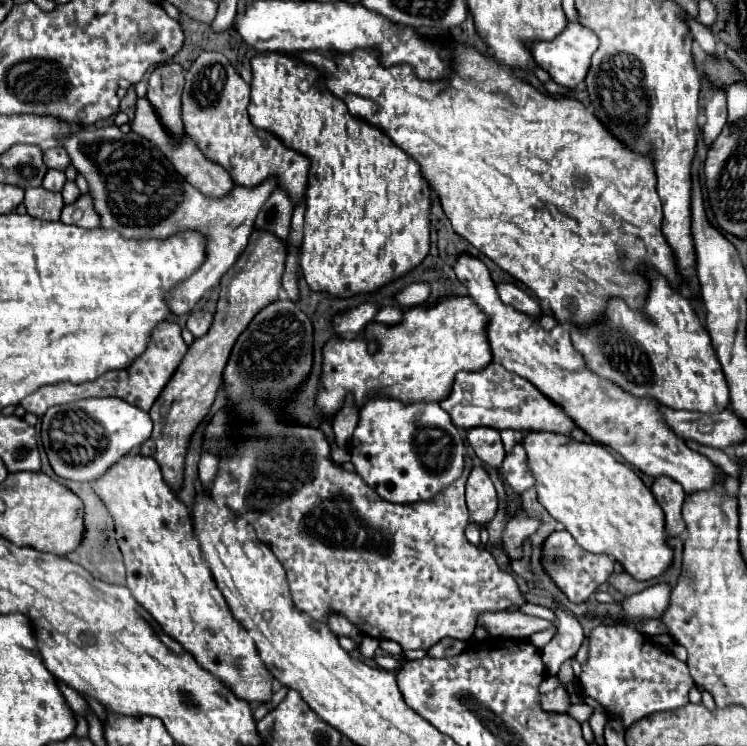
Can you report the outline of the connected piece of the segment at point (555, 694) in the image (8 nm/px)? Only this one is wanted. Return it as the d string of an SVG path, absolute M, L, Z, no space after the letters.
M556 688L556 690L548 692L548 694L544 694L540 704L548 712L566 712L572 702L570 702L570 696L568 696L566 688Z

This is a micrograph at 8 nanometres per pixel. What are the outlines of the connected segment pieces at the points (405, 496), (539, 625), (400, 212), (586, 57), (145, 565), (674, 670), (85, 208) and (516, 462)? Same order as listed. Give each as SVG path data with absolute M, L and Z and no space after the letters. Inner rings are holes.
M370 400L360 410L360 420L352 436L352 464L356 474L388 502L406 504L418 500L432 500L438 492L454 484L464 472L464 440L454 428L446 410L438 402L430 404L398 404L398 400Z
M518 610L486 612L478 618L478 624L482 624L496 638L528 638L534 632L552 628L552 622L520 614Z
M268 52L264 56L256 54L252 58L252 94L250 94L250 104L248 104L248 114L250 120L256 128L264 128L270 130L272 134L276 134L278 138L284 140L286 146L306 154L310 158L310 174L308 174L308 194L306 194L306 216L304 216L304 240L302 240L302 254L300 254L300 266L304 272L304 278L308 282L308 286L312 290L322 290L328 292L332 296L352 296L358 292L372 292L384 284L388 284L390 280L406 274L408 270L412 270L414 266L418 266L424 256L428 254L430 248L430 186L426 184L424 176L420 174L420 168L416 164L416 160L412 160L412 156L408 156L402 148L398 148L380 128L370 126L368 122L354 118L344 104L326 88L326 80L322 76L322 72L306 62L302 62L298 56L294 54L286 54L286 52ZM300 80L308 80L310 82L310 90L308 92L300 92L298 90L298 82Z
M568 22L566 30L560 36L556 36L550 42L534 44L530 48L530 52L532 52L534 60L536 60L536 64L550 72L554 82L558 82L558 84L562 84L566 88L576 88L580 82L584 82L586 72L590 68L592 54L596 52L596 48L598 48L598 38L590 28L586 28L586 26L578 24L578 22Z
M126 454L110 472L92 482L92 490L112 516L116 542L124 556L128 588L162 630L178 640L202 668L222 680L242 700L268 702L274 682L258 658L254 640L232 616L192 534L188 508L164 482L160 466L142 454Z
M598 626L590 634L590 658L582 666L582 674L578 678L582 694L594 698L598 704L606 706L614 718L622 716L624 726L630 726L638 722L644 716L650 716L654 712L662 710L676 710L684 708L688 704L688 692L696 686L690 670L684 662L676 660L672 652L664 652L656 648L648 636L640 634L634 628L628 626Z
M90 192L80 194L74 204L66 204L62 210L60 220L64 224L76 224L80 228L96 228L100 226L100 216L94 210L94 198Z
M520 444L512 448L512 452L502 462L502 478L510 484L510 488L516 494L522 494L524 490L534 486L534 478L530 474L530 468L526 466L526 452Z

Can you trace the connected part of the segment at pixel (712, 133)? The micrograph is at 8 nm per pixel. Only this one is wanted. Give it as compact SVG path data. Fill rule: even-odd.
M714 88L712 98L706 104L706 124L704 124L704 140L710 146L716 136L722 132L724 124L728 122L728 110L726 110L726 90Z

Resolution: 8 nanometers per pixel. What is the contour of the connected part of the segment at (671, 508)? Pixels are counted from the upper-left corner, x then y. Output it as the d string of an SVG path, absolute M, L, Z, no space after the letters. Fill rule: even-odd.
M660 476L652 484L652 494L654 494L656 502L660 504L660 508L664 510L666 532L670 536L680 536L686 528L686 524L682 520L682 504L686 498L682 486L666 476Z

